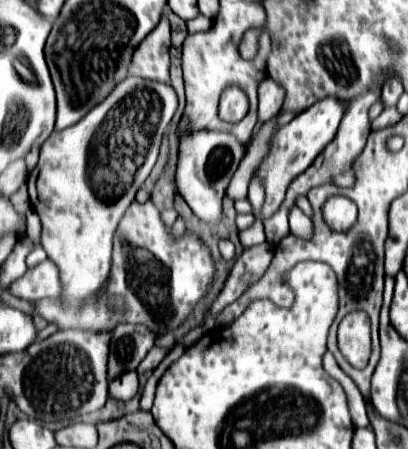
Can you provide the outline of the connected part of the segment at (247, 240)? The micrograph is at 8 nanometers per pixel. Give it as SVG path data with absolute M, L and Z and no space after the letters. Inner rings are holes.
M255 221L249 229L245 231L239 231L239 241L241 245L247 249L251 245L261 245L265 241L265 231L263 231L263 223L261 221Z

